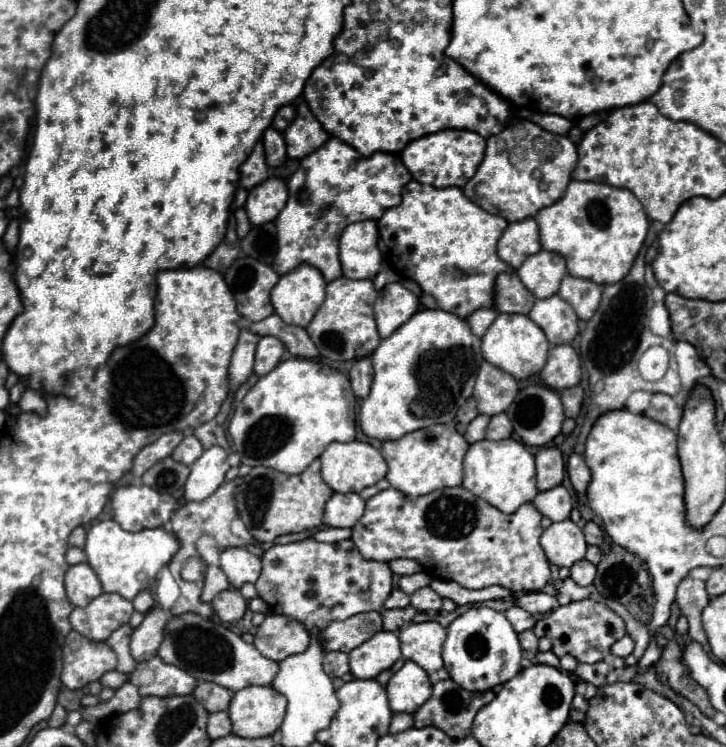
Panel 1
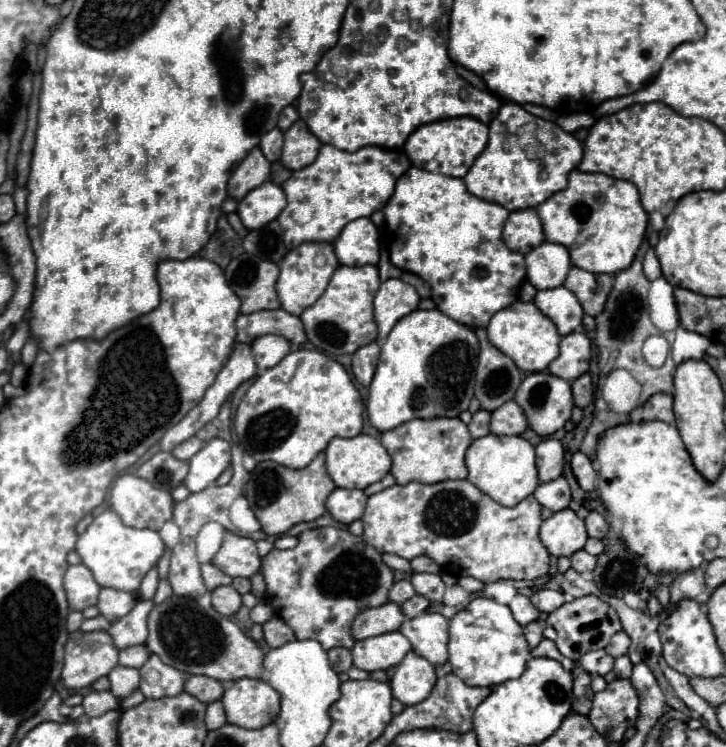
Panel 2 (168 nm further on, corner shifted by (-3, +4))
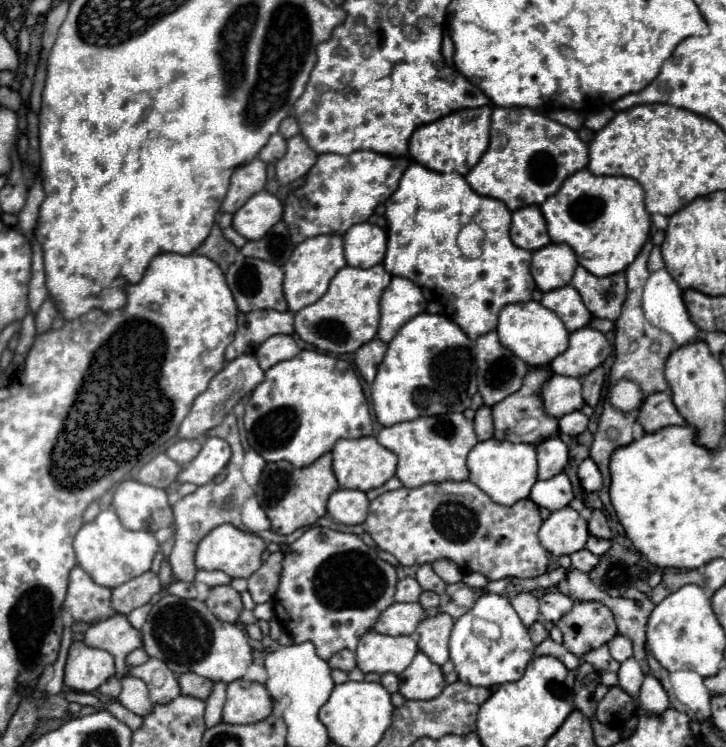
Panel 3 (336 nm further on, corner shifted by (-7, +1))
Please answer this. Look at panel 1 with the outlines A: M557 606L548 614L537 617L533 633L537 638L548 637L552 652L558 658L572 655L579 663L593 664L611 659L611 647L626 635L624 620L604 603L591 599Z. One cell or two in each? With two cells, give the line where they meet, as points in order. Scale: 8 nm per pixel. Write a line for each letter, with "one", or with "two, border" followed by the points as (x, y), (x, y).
A: one

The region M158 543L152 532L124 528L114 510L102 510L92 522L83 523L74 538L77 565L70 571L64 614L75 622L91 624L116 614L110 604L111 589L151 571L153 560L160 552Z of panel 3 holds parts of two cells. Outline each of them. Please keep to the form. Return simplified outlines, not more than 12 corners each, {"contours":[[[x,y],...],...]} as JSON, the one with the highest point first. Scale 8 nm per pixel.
{"contours":[[[114,510],[83,523],[77,565],[113,589],[151,571],[152,532]],[[81,566],[70,571],[63,611],[75,622],[116,614],[111,589]]]}

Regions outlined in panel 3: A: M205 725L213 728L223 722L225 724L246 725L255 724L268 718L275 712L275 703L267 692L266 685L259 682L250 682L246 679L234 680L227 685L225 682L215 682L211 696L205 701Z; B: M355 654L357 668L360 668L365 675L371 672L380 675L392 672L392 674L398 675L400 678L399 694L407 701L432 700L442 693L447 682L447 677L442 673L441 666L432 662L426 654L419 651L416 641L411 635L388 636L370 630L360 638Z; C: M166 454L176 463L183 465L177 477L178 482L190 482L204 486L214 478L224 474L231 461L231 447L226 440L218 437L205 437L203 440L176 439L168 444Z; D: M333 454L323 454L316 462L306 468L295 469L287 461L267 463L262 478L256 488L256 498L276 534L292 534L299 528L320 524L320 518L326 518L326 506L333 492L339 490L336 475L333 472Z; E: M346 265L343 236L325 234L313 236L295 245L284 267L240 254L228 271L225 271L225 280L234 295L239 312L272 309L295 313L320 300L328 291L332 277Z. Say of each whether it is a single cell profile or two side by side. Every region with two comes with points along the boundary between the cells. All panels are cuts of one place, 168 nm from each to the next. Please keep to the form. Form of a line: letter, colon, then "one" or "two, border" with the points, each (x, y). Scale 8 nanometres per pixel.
A: two, border (227, 685), (221, 713), (222, 721)
B: two, border (419, 651), (409, 663), (398, 675)
C: two, border (202, 440), (199, 452), (187, 464), (183, 465)
D: one
E: two, border (283, 267), (282, 293), (288, 310)

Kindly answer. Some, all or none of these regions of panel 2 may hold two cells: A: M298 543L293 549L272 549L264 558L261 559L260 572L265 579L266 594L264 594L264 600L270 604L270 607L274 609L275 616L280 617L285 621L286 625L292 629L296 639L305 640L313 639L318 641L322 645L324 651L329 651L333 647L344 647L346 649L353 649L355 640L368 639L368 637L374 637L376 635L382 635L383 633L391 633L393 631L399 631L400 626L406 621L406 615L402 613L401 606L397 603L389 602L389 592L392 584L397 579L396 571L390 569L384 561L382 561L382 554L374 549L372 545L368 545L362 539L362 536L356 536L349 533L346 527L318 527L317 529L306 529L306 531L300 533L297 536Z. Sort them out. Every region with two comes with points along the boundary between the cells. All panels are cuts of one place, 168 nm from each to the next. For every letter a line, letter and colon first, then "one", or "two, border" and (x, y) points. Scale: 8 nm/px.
A: two, border (389, 602), (365, 608), (353, 619), (348, 631), (355, 639)

